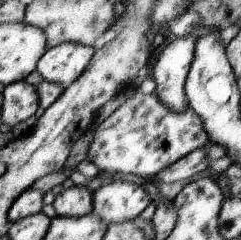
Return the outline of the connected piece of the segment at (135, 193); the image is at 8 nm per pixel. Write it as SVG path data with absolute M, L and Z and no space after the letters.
M113 180L93 192L92 213L107 224L135 220L151 202L142 188L129 181Z

